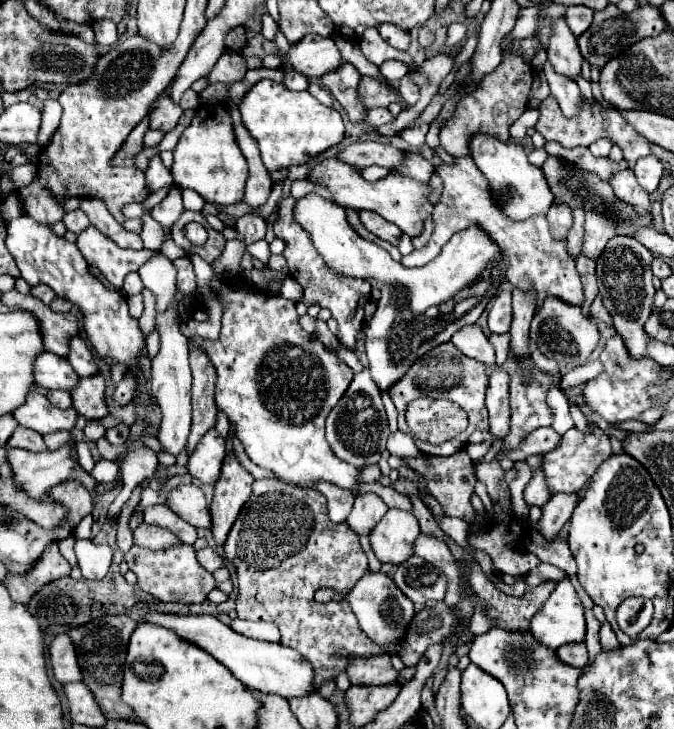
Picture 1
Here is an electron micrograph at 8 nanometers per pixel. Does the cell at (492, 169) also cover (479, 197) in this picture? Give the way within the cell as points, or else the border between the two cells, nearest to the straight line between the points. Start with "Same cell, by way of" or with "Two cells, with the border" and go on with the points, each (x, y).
Two cells, with the border (470, 156), (473, 158), (477, 169), (488, 181), (494, 204), (497, 204), (511, 221), (525, 222), (531, 217), (546, 215)

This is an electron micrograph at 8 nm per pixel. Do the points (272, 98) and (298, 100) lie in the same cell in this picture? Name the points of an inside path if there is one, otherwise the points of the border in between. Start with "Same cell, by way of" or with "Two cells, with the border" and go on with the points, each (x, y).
Same cell, by way of (285, 106)

